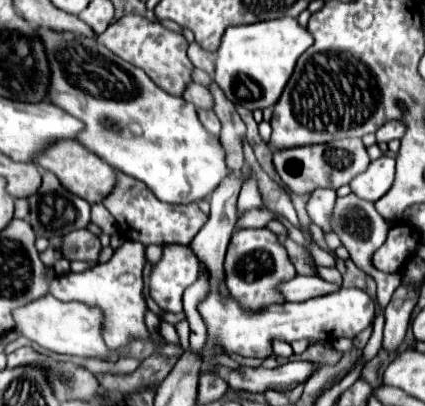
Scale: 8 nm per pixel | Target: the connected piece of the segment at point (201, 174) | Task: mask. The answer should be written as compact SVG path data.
M41 31L41 35L49 53L53 73L49 101L57 107L63 107L67 113L85 123L79 141L103 161L107 161L115 171L143 181L159 201L171 205L199 203L207 199L227 175L231 175L231 169L227 167L227 153L223 151L219 137L205 131L193 103L161 91L161 87L157 87L145 75L145 71L127 65L95 39L55 31Z

